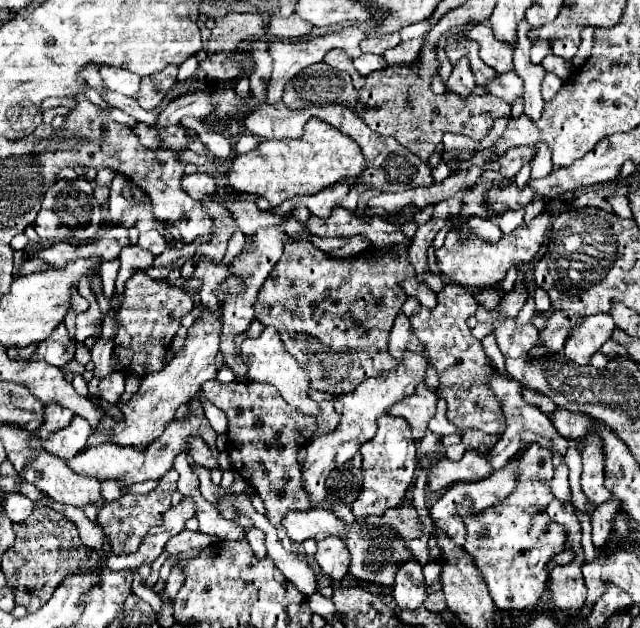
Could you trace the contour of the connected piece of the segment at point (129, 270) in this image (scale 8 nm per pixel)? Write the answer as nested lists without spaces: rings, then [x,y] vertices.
[[[124,247],[120,251],[120,271],[118,271],[118,277],[116,277],[116,285],[114,285],[114,295],[110,299],[122,299],[124,297],[124,283],[138,271],[138,269],[146,269],[146,267],[152,267],[154,263],[154,255],[150,251],[144,251],[140,247]]]

